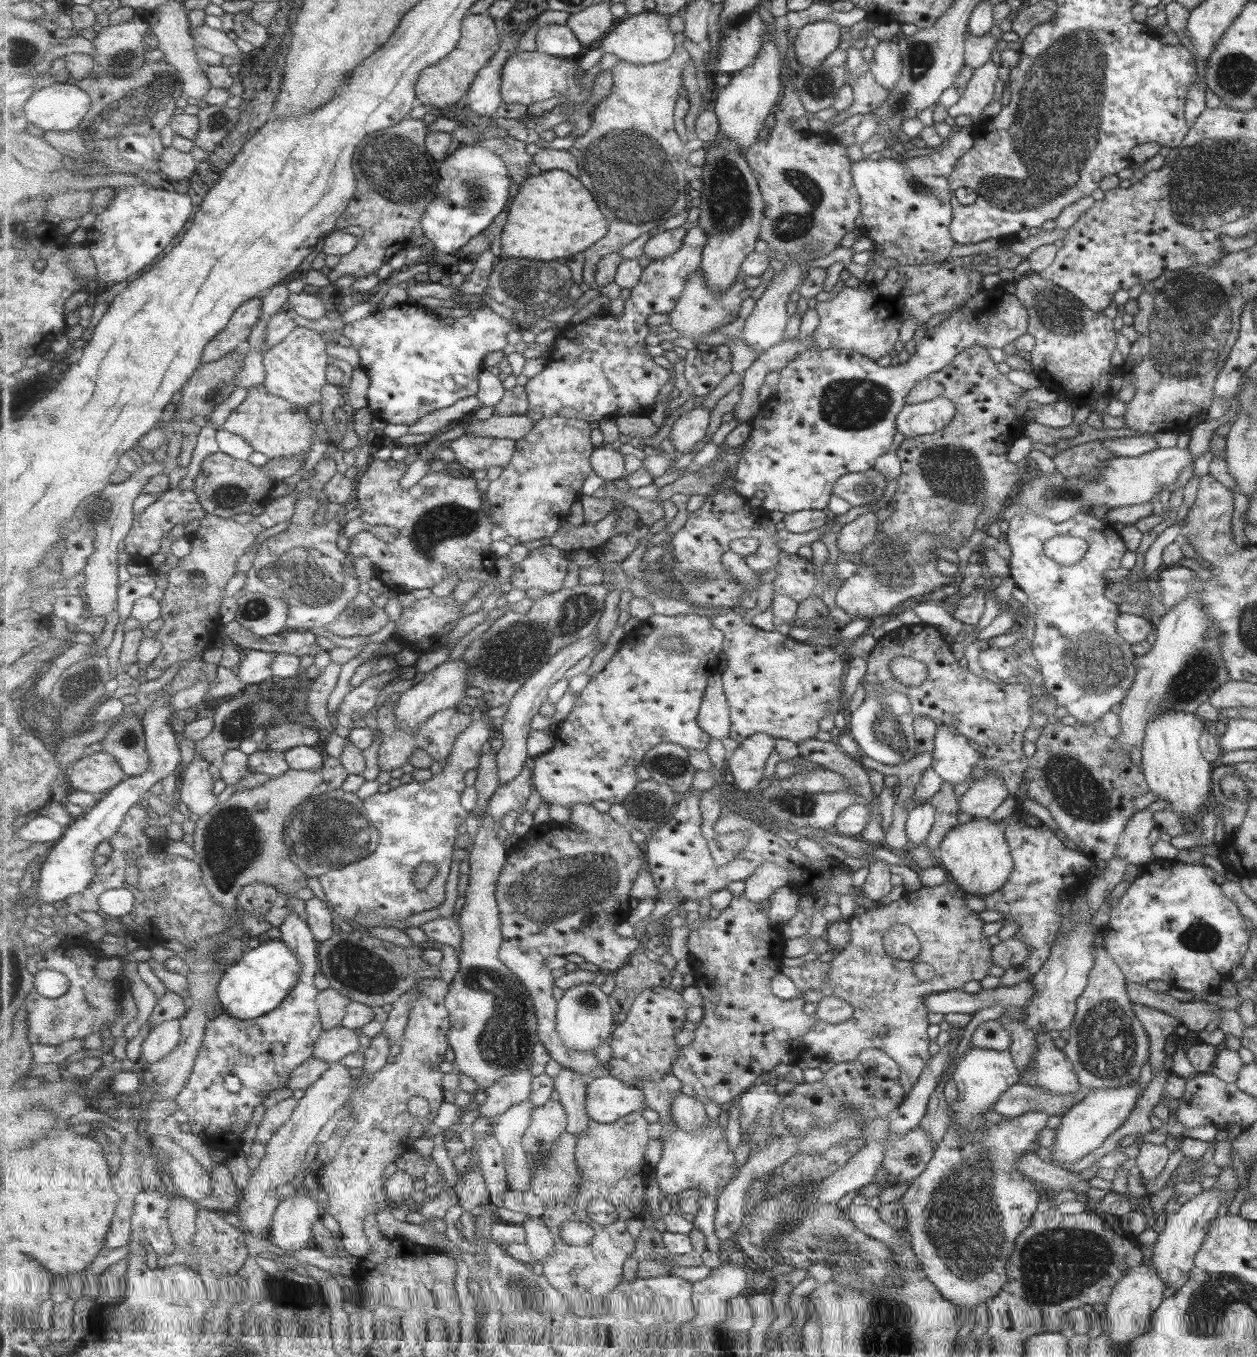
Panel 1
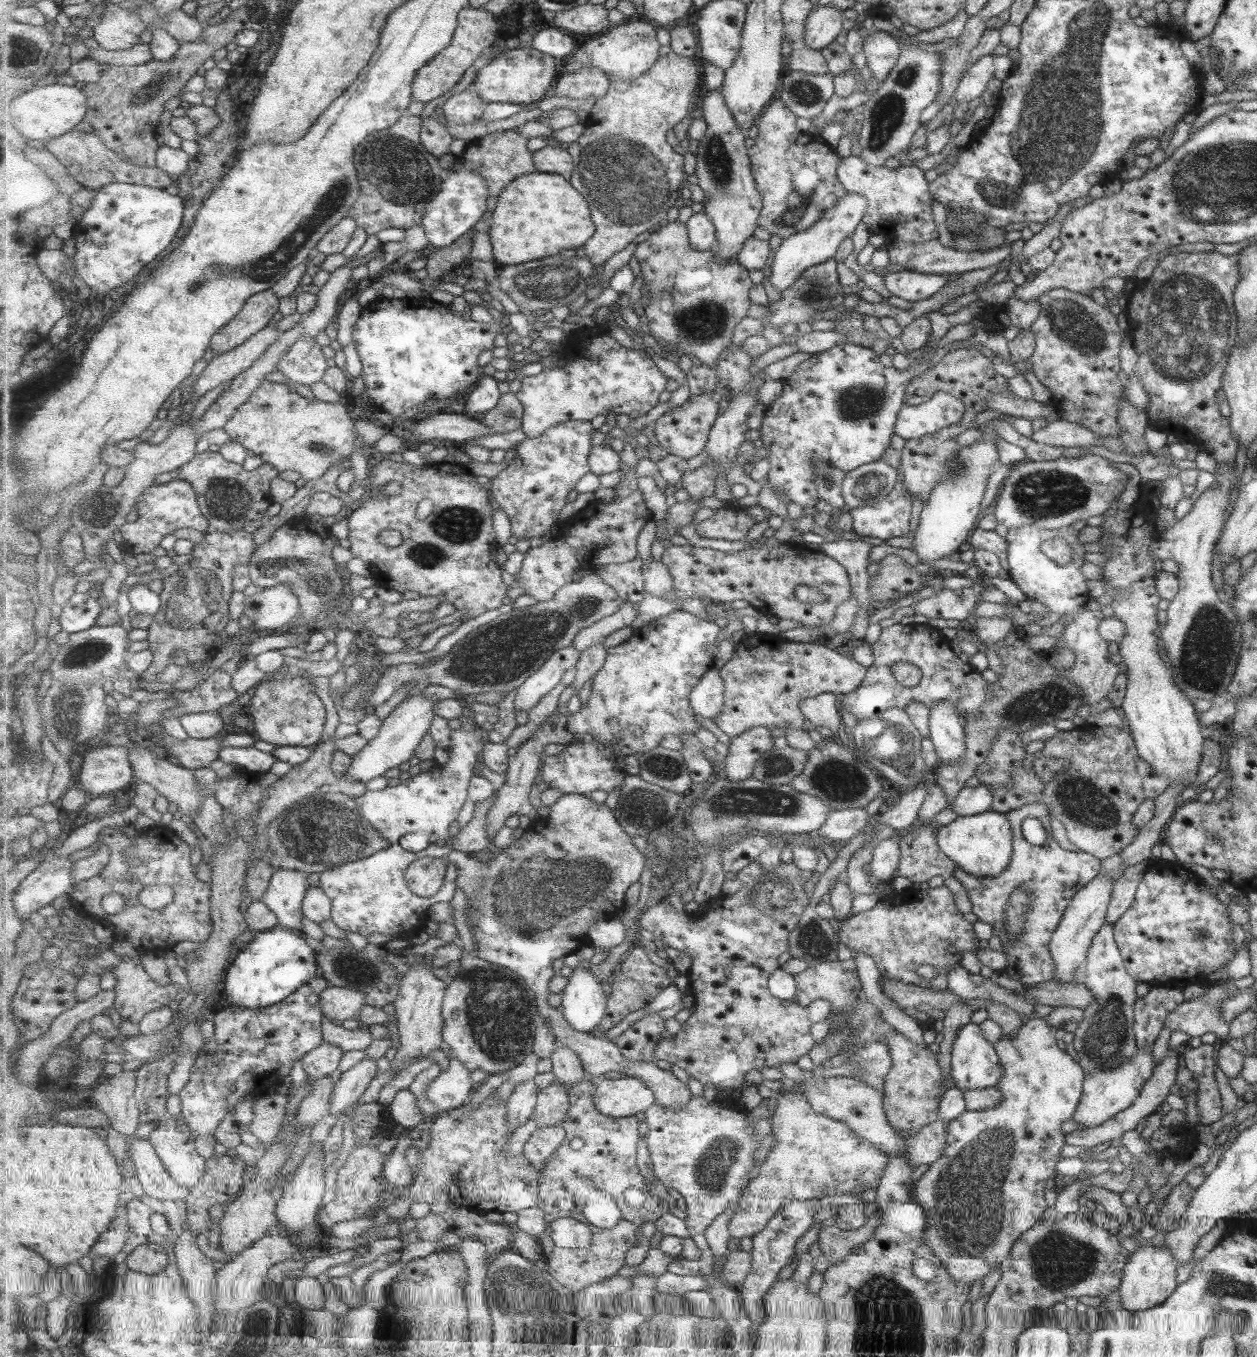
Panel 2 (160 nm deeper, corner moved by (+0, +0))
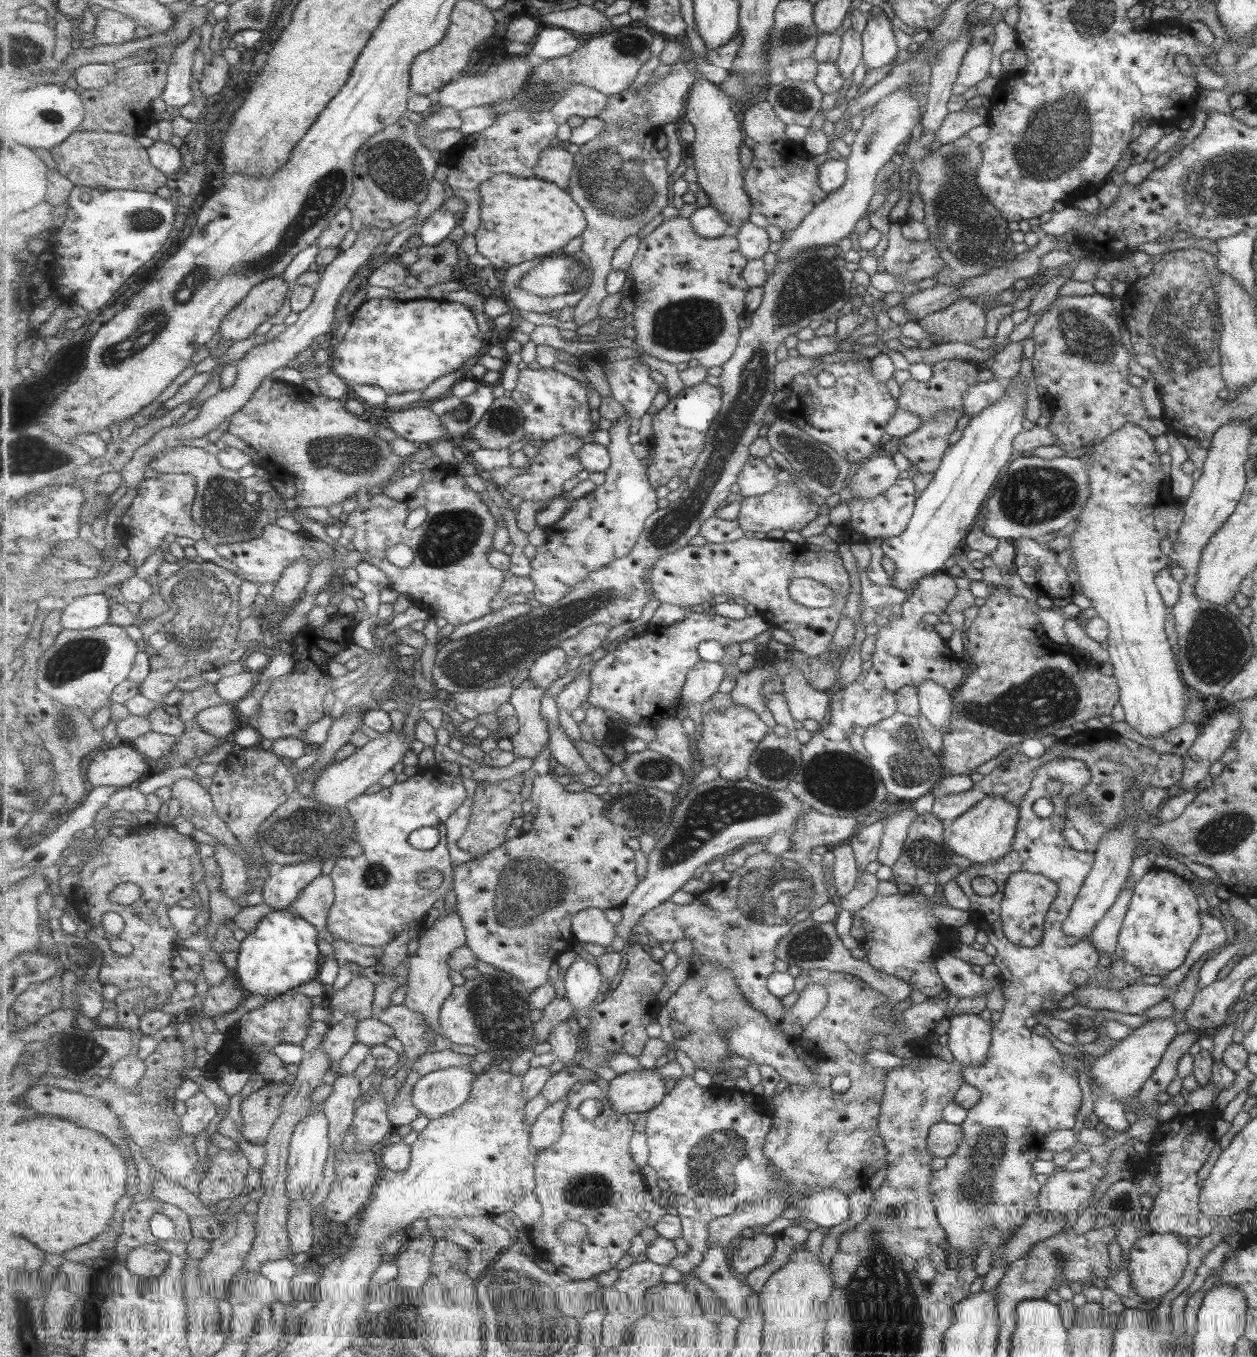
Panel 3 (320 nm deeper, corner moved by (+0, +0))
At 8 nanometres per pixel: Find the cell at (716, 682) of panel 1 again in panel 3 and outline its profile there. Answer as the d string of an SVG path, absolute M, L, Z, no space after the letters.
M701 660L689 671L681 698L684 704L701 704L711 700L726 678L725 668L720 663Z

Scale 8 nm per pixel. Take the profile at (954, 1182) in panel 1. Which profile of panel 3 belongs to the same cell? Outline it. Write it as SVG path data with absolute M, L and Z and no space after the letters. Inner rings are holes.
M1054 759L1053 761L1049 761L1043 765L1038 766L1034 772L1034 778L1030 782L1030 788L1028 792L1023 796L1019 806L1019 823L1016 825L1016 833L1013 835L1012 838L1012 847L1011 850L1004 854L999 860L997 861L991 861L985 864L981 863L975 863L972 866L968 868L968 870L963 871L961 874L959 874L956 879L955 883L957 883L957 886L963 891L967 899L969 899L969 907L968 907L968 918L969 922L973 924L978 930L983 930L985 934L987 935L988 942L995 948L996 954L994 957L992 957L992 963L997 966L999 969L999 980L1001 980L1001 986L1003 990L1003 997L1004 997L1004 1007L1001 1008L1001 1016L998 1018L993 1024L993 1031L992 1031L992 1043L989 1045L988 1048L988 1054L986 1056L986 1059L979 1063L978 1065L965 1065L964 1067L961 1066L961 1074L963 1076L964 1082L969 1084L969 1086L973 1086L975 1089L977 1089L980 1092L980 1099L977 1103L975 1103L966 1114L966 1117L963 1119L963 1122L959 1124L961 1127L961 1130L963 1131L963 1140L960 1142L960 1145L957 1146L957 1150L951 1155L946 1158L945 1166L937 1172L934 1172L932 1180L930 1180L930 1193L932 1194L932 1204L935 1206L936 1209L936 1216L937 1220L939 1221L939 1224L941 1225L941 1228L945 1232L945 1236L947 1236L947 1244L950 1246L947 1246L947 1251L945 1251L945 1254L947 1254L948 1259L948 1267L949 1268L957 1268L957 1262L959 1262L959 1258L967 1252L978 1252L980 1249L980 1246L982 1243L987 1244L989 1250L995 1250L997 1249L1007 1238L1009 1235L1011 1235L1014 1232L1015 1228L1019 1228L1023 1226L1025 1219L1028 1216L1028 1213L1035 1208L1035 1196L1039 1196L1039 1183L1035 1182L1033 1180L1033 1175L1035 1175L1033 1172L1031 1172L1031 1162L1038 1159L1037 1158L1037 1152L1042 1150L1041 1139L1052 1130L1055 1129L1071 1129L1073 1128L1073 1124L1075 1124L1075 1114L1079 1108L1079 1104L1081 1102L1081 1090L1079 1089L1080 1086L1078 1085L1077 1080L1077 1073L1073 1071L1072 1068L1067 1068L1063 1062L1061 1062L1061 1058L1059 1058L1059 1054L1055 1052L1055 1048L1051 1048L1051 1044L1047 1042L1047 1039L1045 1040L1033 1040L1033 1032L1029 1030L1029 1028L1025 1028L1024 1021L1025 1018L1028 1016L1032 1016L1036 1010L1043 1010L1045 1006L1048 1005L1054 1005L1056 1002L1061 1001L1066 994L1069 994L1070 992L1073 992L1078 988L1079 986L1075 984L1073 979L1071 979L1071 974L1073 974L1073 970L1084 970L1086 972L1090 972L1097 964L1097 960L1099 960L1099 952L1097 948L1095 948L1092 944L1092 942L1089 940L1089 936L1083 937L1080 939L1079 937L1072 937L1069 935L1066 935L1064 930L1062 929L1062 923L1066 918L1068 918L1068 912L1072 908L1072 904L1075 902L1076 897L1079 895L1080 889L1084 885L1085 876L1088 874L1088 872L1092 868L1092 862L1095 856L1093 855L1093 852L1091 851L1079 851L1077 849L1074 849L1073 847L1070 847L1068 842L1064 839L1064 836L1061 834L1063 833L1063 828L1065 828L1068 823L1065 818L1065 802L1069 800L1069 797L1071 795L1075 795L1075 793L1079 793L1079 791L1085 789L1085 785L1089 783L1090 773L1087 769L1087 766L1080 762L1079 760L1073 760L1073 759ZM1049 778L1057 778L1063 786L1061 786L1061 790L1059 790L1059 793L1055 795L1049 795L1047 794L1047 790L1045 790L1045 782L1049 780ZM1039 798L1046 798L1049 799L1053 803L1053 812L1051 815L1046 819L1039 819L1039 822L1037 822L1037 828L1039 834L1036 837L1030 838L1030 836L1025 832L1025 826L1027 824L1031 824L1033 820L1036 820L1036 815L1032 812L1032 805L1033 803L1039 799ZM1017 871L1025 871L1030 872L1033 874L1040 874L1040 876L1045 876L1045 878L1049 878L1052 882L1055 882L1055 885L1057 886L1057 897L1055 897L1055 900L1053 900L1053 903L1051 903L1051 906L1049 907L1049 910L1046 912L1046 918L1044 919L1044 931L1042 934L1041 942L1034 946L1033 948L1027 948L1023 946L1017 946L1016 944L1011 944L1005 936L1003 936L1002 933L1002 926L999 924L999 906L1002 900L1002 895L1005 888L1005 882L1007 881L1007 878L1009 878L1009 874L1012 872ZM975 877L985 877L989 878L989 880L992 880L995 885L997 885L997 892L995 892L992 896L977 896L977 894L974 894L971 890L970 882Z

